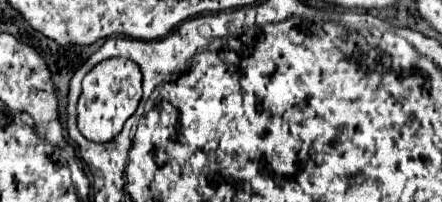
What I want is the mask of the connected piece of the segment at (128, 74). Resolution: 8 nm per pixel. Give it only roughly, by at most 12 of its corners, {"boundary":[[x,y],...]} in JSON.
{"boundary":[[107,59],[83,79],[77,125],[107,143],[141,101],[141,71]]}

